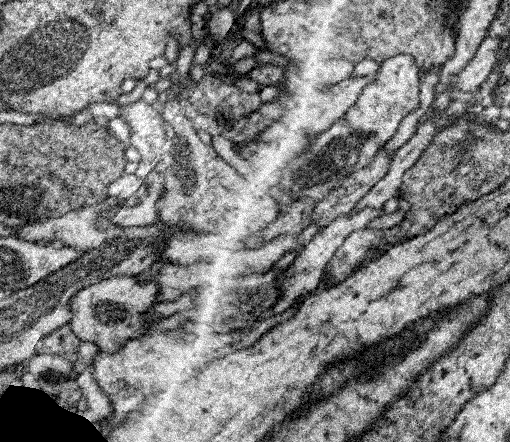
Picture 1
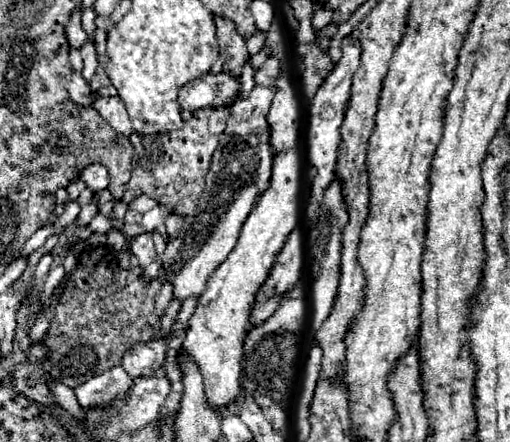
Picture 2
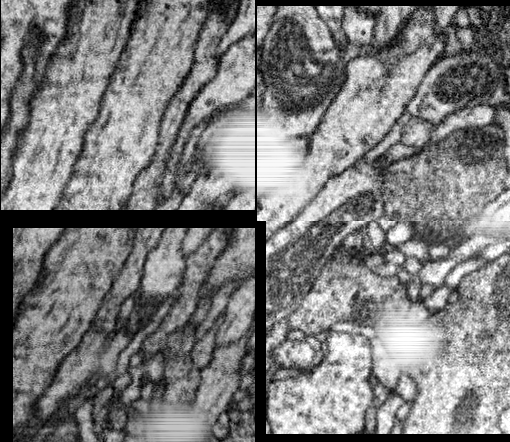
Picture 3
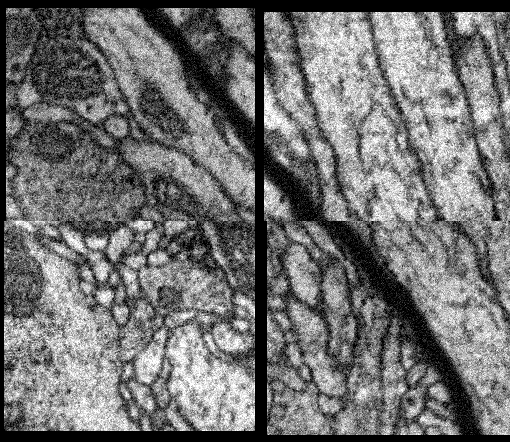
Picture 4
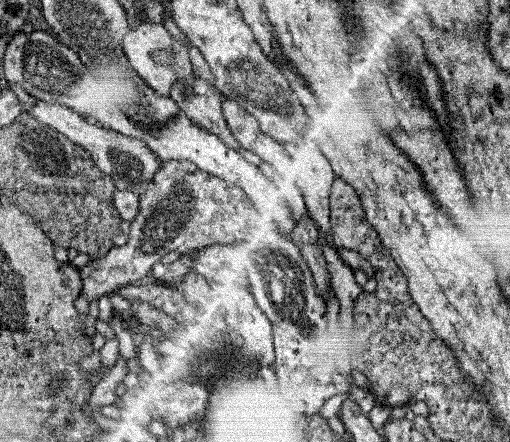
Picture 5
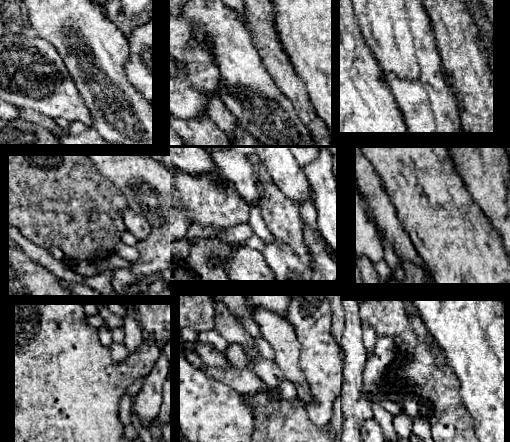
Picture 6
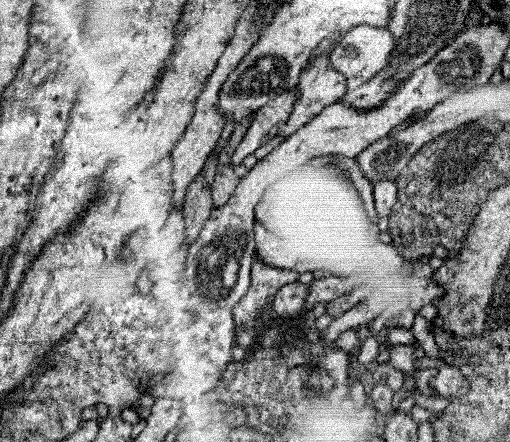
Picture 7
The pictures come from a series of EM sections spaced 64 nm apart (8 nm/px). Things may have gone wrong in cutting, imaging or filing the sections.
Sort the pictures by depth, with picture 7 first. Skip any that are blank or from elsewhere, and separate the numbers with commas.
7, 5, 1, 6, 4, 3, 2

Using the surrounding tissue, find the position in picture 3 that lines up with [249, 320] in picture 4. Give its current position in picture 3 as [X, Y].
[289, 333]

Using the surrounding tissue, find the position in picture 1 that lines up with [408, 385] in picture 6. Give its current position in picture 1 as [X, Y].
[484, 139]

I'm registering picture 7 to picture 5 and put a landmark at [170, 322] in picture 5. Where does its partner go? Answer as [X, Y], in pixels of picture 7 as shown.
[340, 318]

